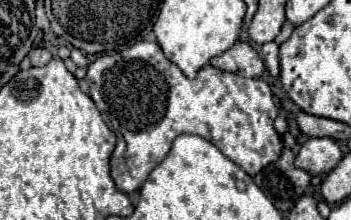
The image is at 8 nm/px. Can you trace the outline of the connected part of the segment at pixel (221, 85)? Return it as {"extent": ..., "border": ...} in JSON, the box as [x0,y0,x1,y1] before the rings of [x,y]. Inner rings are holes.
{"extent":[87,41,283,193],"border":[[[139,41],[133,47],[127,47],[119,53],[101,55],[95,59],[89,69],[87,77],[89,81],[89,95],[95,101],[97,109],[101,111],[105,123],[123,135],[125,141],[119,141],[113,155],[111,155],[111,177],[119,191],[131,193],[139,189],[147,175],[155,169],[159,161],[165,159],[167,151],[171,149],[171,143],[177,135],[189,133],[199,135],[207,141],[211,141],[215,147],[219,147],[233,163],[237,163],[247,175],[257,175],[265,165],[279,159],[283,151],[281,137],[277,135],[273,121],[277,117],[277,107],[273,103],[271,87],[261,79],[247,79],[237,73],[227,73],[221,69],[215,69],[211,65],[203,67],[195,79],[185,77],[175,63],[171,63],[161,47],[151,41]]]}

